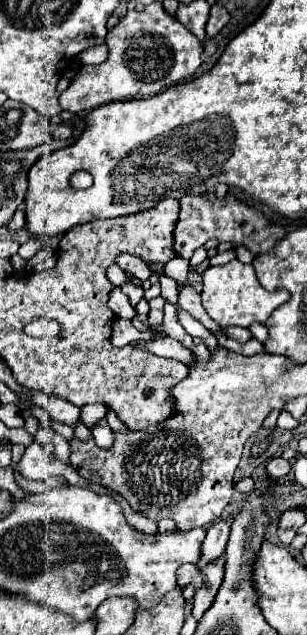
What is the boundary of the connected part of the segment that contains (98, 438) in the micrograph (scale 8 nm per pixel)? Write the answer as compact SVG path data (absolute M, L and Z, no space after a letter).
M105 418L97 424L97 428L91 430L93 432L93 440L97 446L103 446L103 448L109 448L113 446L113 430L109 428L109 424L105 422Z

